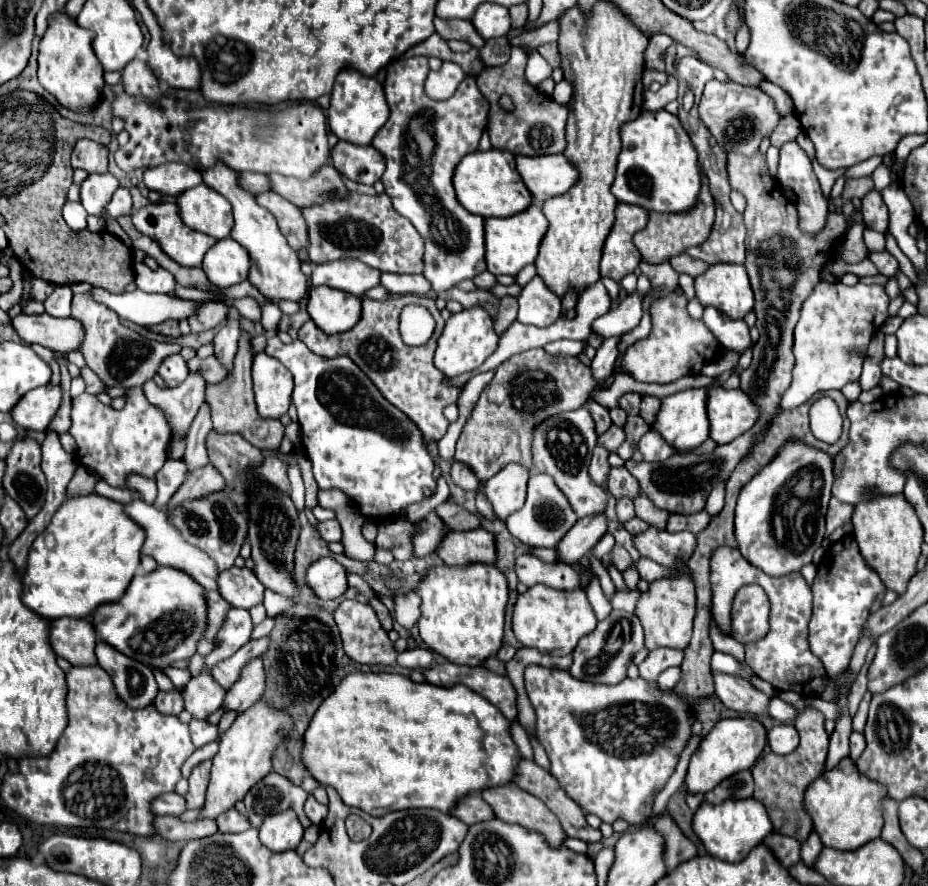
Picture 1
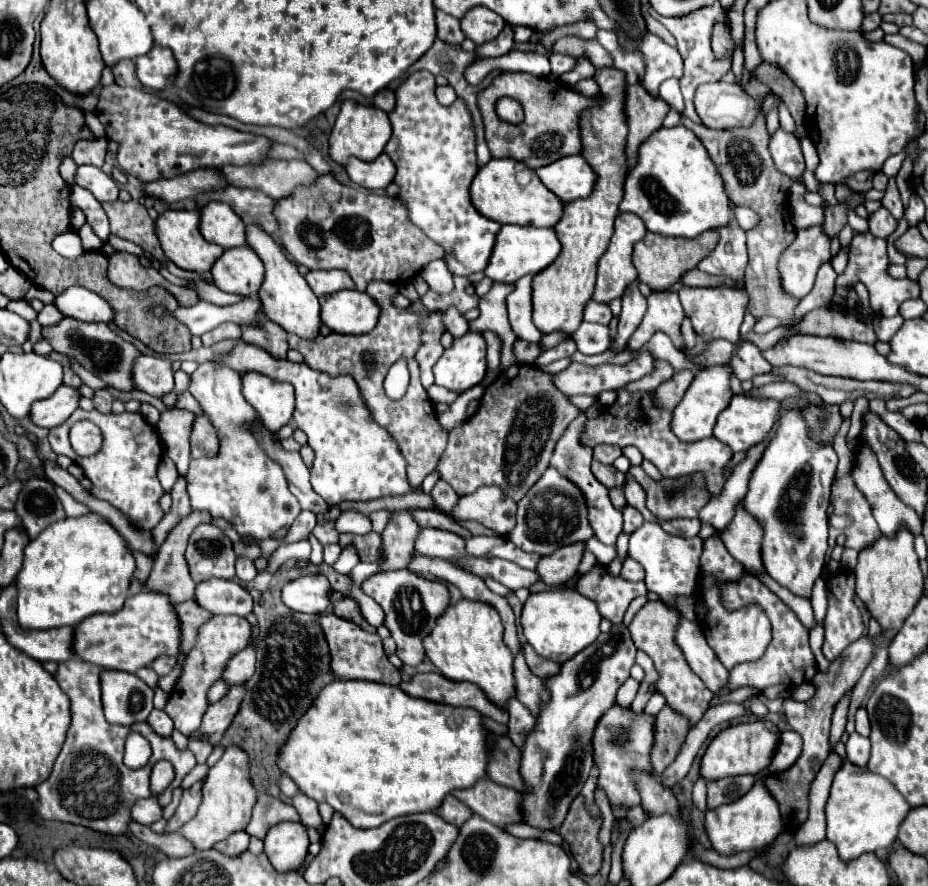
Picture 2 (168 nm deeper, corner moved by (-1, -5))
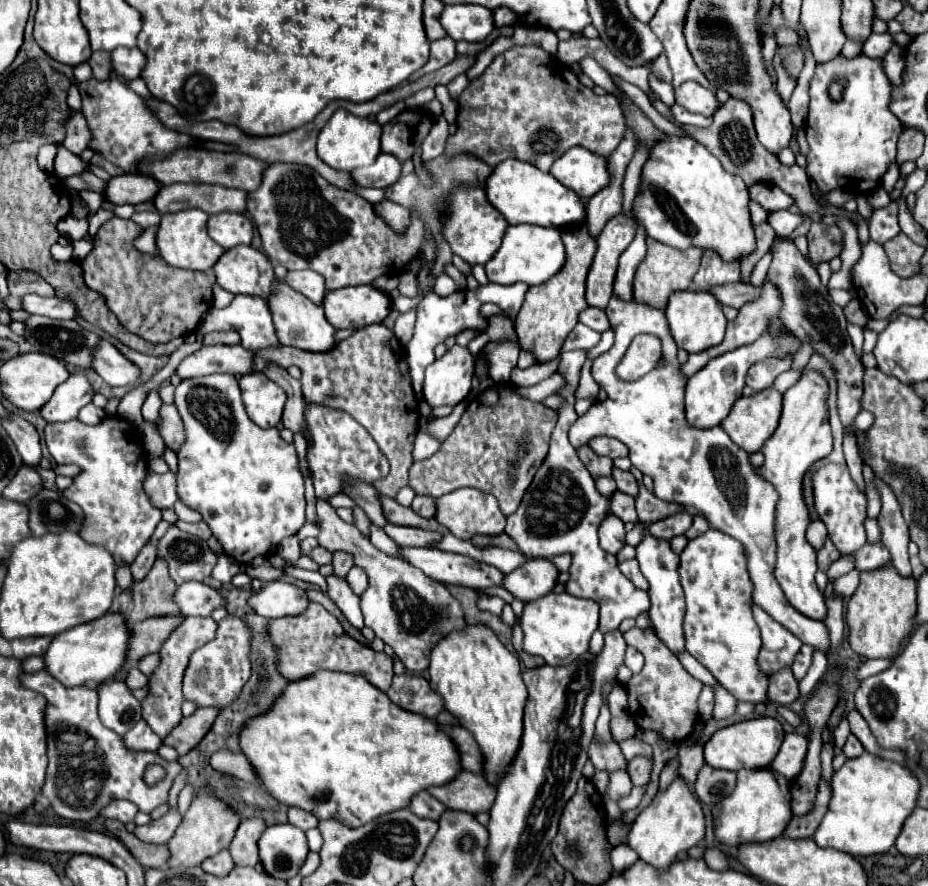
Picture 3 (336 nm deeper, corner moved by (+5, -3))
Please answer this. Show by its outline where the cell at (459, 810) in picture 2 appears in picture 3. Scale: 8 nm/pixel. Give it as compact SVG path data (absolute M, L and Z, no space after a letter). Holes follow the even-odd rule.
M427 791L413 795L413 799L409 803L411 813L415 813L417 817L423 817L423 819L433 819L433 821L437 821L437 817L441 817L441 813L445 809L447 807L441 801L437 801L435 797L431 797Z

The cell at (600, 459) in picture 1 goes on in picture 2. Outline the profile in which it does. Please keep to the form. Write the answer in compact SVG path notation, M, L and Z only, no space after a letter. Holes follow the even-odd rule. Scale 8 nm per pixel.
M599 443L593 447L593 459L603 463L603 465L613 465L613 461L621 455L621 447L615 447L615 445L605 445L605 443Z

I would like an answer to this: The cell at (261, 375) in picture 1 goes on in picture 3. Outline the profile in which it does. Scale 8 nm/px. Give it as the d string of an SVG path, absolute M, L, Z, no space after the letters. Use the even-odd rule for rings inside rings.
M247 373L239 379L239 387L253 423L267 429L281 421L287 395L277 383L267 379L263 373Z

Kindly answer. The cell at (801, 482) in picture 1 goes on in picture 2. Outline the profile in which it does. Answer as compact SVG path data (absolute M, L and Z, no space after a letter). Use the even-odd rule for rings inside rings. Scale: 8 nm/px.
M789 411L755 467L743 507L763 527L761 559L765 571L791 593L811 597L811 587L821 575L827 551L827 507L837 471L837 453L807 437L799 411Z

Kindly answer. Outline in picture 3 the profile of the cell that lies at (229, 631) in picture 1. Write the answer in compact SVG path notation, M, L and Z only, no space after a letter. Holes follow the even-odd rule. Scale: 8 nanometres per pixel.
M185 617L181 625L173 629L173 633L167 637L163 647L159 649L161 663L159 667L149 675L149 695L141 701L143 719L147 725L157 733L161 739L169 735L181 721L181 677L185 673L185 665L189 663L189 657L195 649L205 645L213 639L213 633L217 631L217 623L211 617Z

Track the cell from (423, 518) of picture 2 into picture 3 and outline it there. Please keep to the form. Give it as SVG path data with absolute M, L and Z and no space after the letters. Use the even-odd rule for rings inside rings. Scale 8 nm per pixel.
M379 493L379 501L381 501L381 507L383 507L383 515L389 523L393 525L407 525L407 527L419 527L419 529L425 529L425 531L437 531L441 535L447 535L449 531L437 523L435 519L425 519L425 517L417 517L417 513L409 511L409 507L401 507L397 505L395 499L389 499L385 495Z

